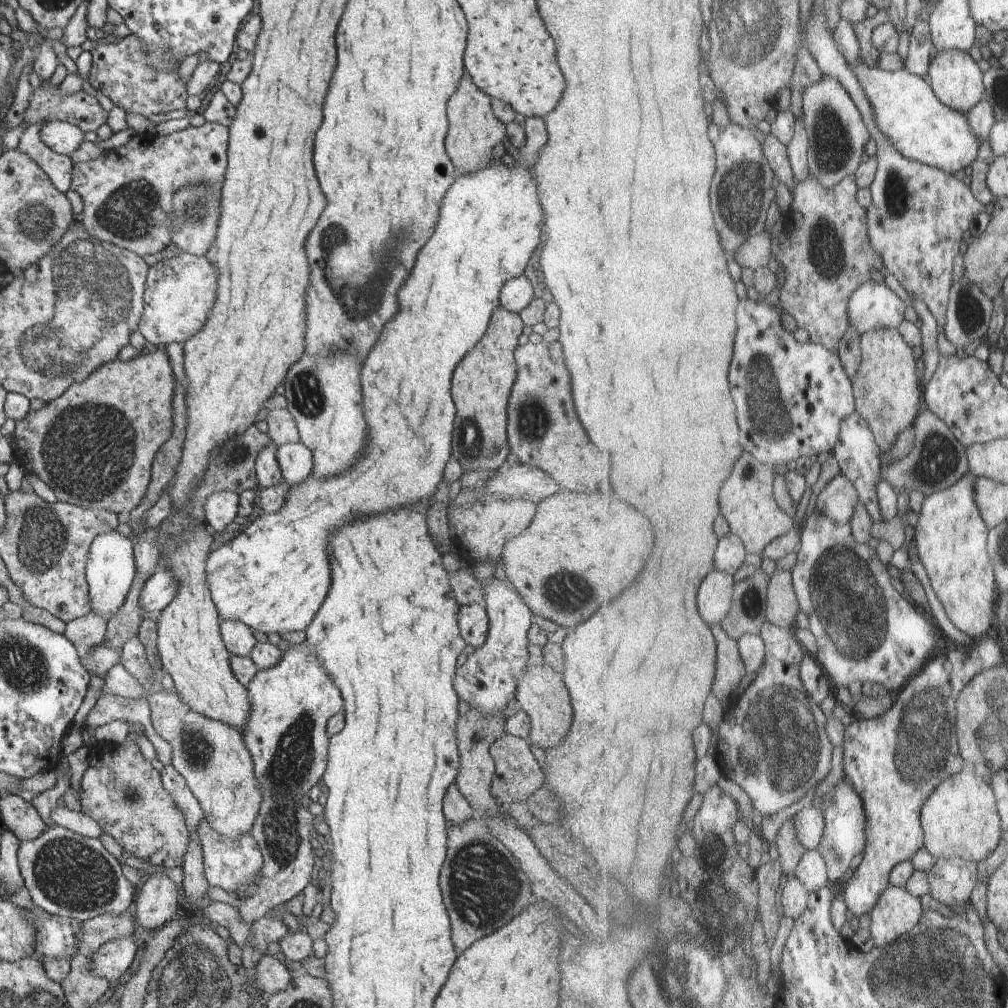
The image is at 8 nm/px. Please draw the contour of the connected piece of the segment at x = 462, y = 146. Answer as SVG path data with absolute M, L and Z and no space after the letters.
M468 73L462 75L460 86L448 102L448 130L445 136L447 155L456 174L475 173L492 164L494 146L506 140L505 124L492 112L491 99L472 82Z

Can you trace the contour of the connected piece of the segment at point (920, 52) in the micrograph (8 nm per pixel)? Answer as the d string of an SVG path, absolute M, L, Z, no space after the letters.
M922 20L912 33L911 55L907 62L913 73L926 76L930 74L934 59L940 54L932 36L929 20Z

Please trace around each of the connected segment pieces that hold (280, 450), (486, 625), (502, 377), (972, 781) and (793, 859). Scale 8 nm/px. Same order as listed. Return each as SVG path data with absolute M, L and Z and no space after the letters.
M301 441L279 445L276 449L276 460L283 480L290 486L302 484L311 475L313 454Z
M484 603L461 605L458 613L461 637L472 646L482 646L490 628L489 618Z
M501 306L496 307L482 340L466 354L466 358L458 364L458 368L454 372L454 378L452 378L452 400L457 408L457 413L454 419L451 459L457 460L464 471L478 469L498 470L510 453L507 437L507 406L509 394L517 375L514 351L518 346L518 336L522 334L523 325L519 313L510 312Z
M971 768L938 787L924 807L923 823L927 832L926 847L939 859L960 857L981 863L1000 848L1005 835L1005 824L992 780L976 775Z
M793 818L787 820L780 829L777 843L782 872L789 879L792 879L794 876L797 876L798 867L810 850L799 839L799 832Z

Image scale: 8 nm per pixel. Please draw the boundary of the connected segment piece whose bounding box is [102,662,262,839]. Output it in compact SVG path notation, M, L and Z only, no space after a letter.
M121 662L110 667L104 679L102 694L106 692L119 697L147 698L152 710L153 727L164 740L172 745L172 765L184 777L188 788L197 798L206 816L204 820L208 821L215 831L232 839L251 830L258 815L260 804L262 804L262 797L253 771L253 760L243 741L242 732L221 720L198 714L185 702L182 702L178 694L173 694L164 688L161 692L148 694L146 688L128 673Z

